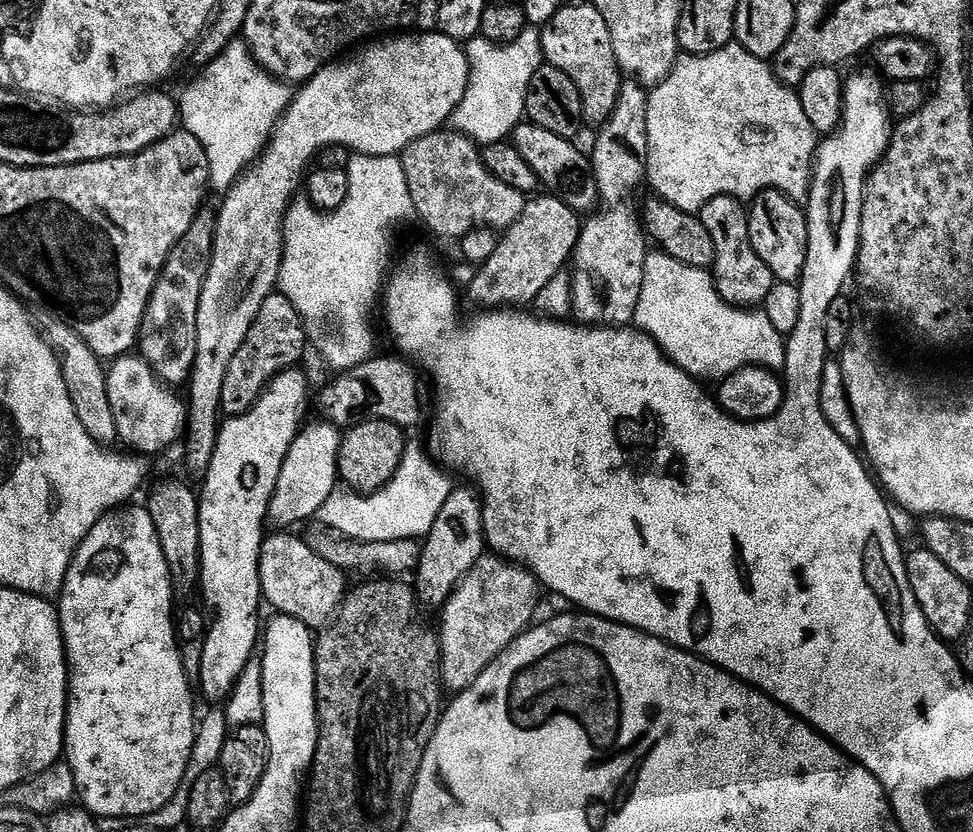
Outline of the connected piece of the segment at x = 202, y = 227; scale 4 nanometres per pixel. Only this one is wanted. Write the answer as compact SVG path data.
M201 209L190 230L172 248L140 328L139 355L153 369L159 381L172 388L185 385L191 379L192 368L196 364L198 306L213 258L216 220L213 209Z

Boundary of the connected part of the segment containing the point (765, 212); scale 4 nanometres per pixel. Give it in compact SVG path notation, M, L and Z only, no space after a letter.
M770 188L751 201L748 208L748 225L750 242L758 258L762 258L766 266L770 266L777 281L797 283L806 266L808 249L808 218L805 209L786 194Z

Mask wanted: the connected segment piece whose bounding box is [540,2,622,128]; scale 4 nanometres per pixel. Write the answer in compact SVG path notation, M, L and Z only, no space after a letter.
M595 3L563 6L550 18L541 31L543 59L562 70L579 90L583 104L583 116L587 125L602 126L616 108L614 76L622 76L614 54L610 30L606 18L596 9Z

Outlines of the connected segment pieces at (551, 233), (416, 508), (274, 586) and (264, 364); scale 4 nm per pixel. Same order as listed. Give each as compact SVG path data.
M543 195L525 203L520 217L497 239L494 254L475 269L476 277L468 288L474 303L484 304L480 306L488 310L531 305L546 282L565 271L576 251L582 220L559 196Z
M405 447L397 472L384 488L368 495L349 490L333 492L318 515L319 523L325 529L340 531L343 536L362 542L419 541L435 529L438 514L446 506L446 498L450 498L454 484L447 475L423 447Z
M280 530L269 535L260 548L260 590L263 599L281 616L298 618L310 629L320 630L332 620L334 608L343 603L348 593L345 571L318 558L307 539Z
M273 294L262 302L238 354L230 362L226 370L226 382L222 382L222 398L220 406L232 404L232 408L244 408L240 400L257 400L267 388L268 383L281 372L297 367L296 364L304 356L304 347L310 341L304 330L304 319L294 310L290 298Z

